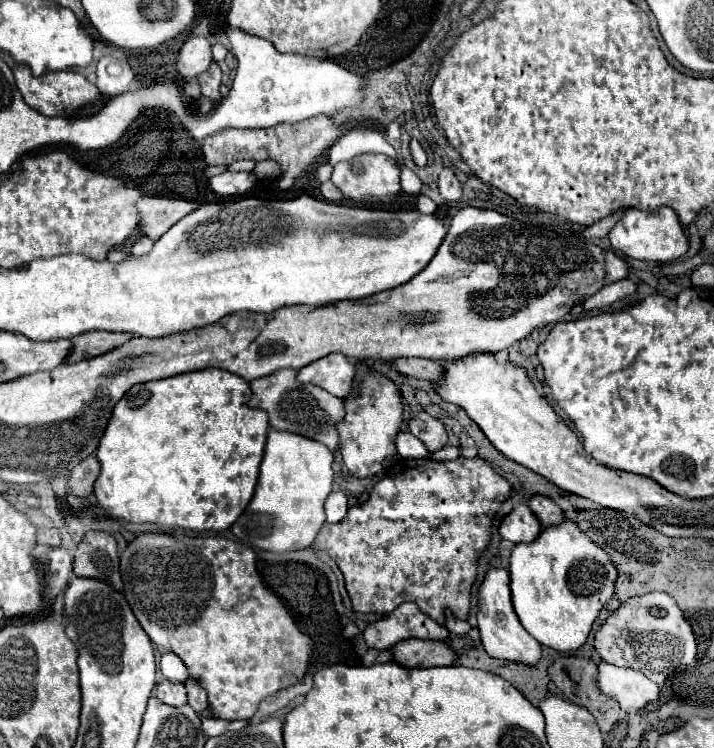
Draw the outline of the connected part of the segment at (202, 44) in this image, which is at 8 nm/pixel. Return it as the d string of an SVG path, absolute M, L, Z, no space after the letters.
M191 34L177 54L177 72L183 78L195 78L211 64L211 44L205 36Z

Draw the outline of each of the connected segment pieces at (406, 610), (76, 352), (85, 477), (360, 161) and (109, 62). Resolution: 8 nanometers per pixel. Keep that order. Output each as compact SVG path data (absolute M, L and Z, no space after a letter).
M403 602L391 614L385 614L383 618L371 622L363 632L367 646L375 650L393 648L393 644L405 638L445 640L447 636L449 630L425 616L415 602Z
M103 330L85 332L85 334L73 338L73 352L69 352L69 360L65 360L65 364L101 356L101 354L125 344L131 338L133 338L133 334L123 334L123 332L103 332Z
M95 456L81 460L69 474L69 480L67 480L69 494L77 498L87 498L93 492L97 474L99 474L99 462Z
M361 154L333 168L333 184L345 198L363 202L369 198L395 198L399 186L399 166L385 154Z
M103 56L97 64L97 88L103 96L119 96L129 90L133 82L133 70L127 60L119 60L115 56Z

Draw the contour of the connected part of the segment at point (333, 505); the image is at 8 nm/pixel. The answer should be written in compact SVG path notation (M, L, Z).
M333 490L329 494L329 498L325 500L325 512L327 512L327 522L339 522L345 518L349 510L349 504L347 504L347 496L345 492L341 490Z

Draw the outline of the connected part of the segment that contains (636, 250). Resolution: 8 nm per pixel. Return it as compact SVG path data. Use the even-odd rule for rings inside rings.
M629 208L623 214L623 218L609 232L609 240L611 240L613 248L625 252L631 258L657 260L657 262L679 258L689 248L687 246L687 238L685 238L685 234L681 230L679 218L677 218L677 214L671 208L659 208L659 210L653 210L653 212Z

